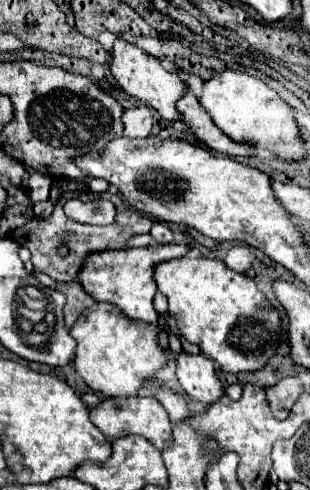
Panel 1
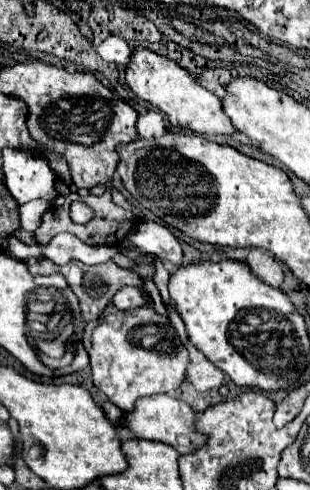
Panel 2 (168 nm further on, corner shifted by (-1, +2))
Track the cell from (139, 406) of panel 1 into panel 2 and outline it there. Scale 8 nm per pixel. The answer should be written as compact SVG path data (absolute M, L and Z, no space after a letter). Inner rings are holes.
M163 393L163 395L141 397L141 399L135 403L135 407L133 407L131 413L123 413L123 419L121 419L119 427L125 429L125 431L127 431L129 435L133 435L133 437L153 439L153 441L167 443L167 445L179 449L181 455L185 455L185 453L193 453L193 451L195 451L199 445L203 445L203 441L205 441L203 435L199 435L199 433L195 431L193 423L195 423L195 413L193 413L193 409L191 409L187 403L183 403L183 401L179 401L179 399L175 399L175 397L167 395L167 393Z

